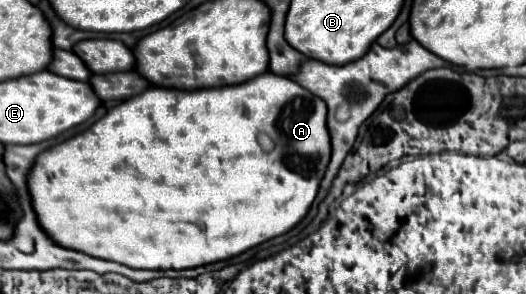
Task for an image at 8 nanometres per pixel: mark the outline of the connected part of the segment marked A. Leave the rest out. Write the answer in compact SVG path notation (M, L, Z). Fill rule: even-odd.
M265 72L251 78L249 82L223 88L207 90L173 90L173 88L149 88L135 98L123 100L119 106L111 108L103 118L99 118L85 132L75 134L73 138L55 144L53 148L43 150L35 158L31 174L27 174L27 188L31 190L31 206L39 218L39 226L47 230L49 238L59 240L61 246L71 246L73 250L83 250L83 254L95 254L97 258L107 258L135 270L187 270L219 260L233 258L253 246L259 246L279 234L284 234L301 222L313 204L319 182L325 174L325 168L331 158L331 138L327 134L327 106L303 90L289 78ZM259 136L267 136L271 148L263 148Z

